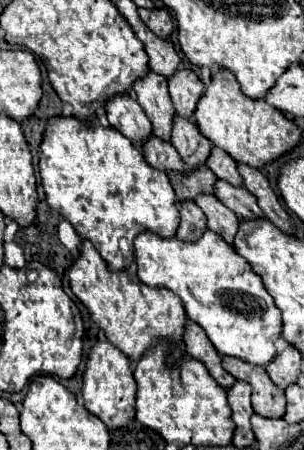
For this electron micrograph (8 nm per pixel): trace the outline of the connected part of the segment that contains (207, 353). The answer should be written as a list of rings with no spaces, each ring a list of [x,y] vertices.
[[[188,321],[184,327],[184,343],[186,343],[186,351],[202,361],[206,365],[206,369],[210,371],[210,375],[224,387],[230,389],[232,381],[236,381],[230,373],[224,371],[222,361],[220,361],[220,353],[216,353],[216,349],[212,349],[212,343],[208,341],[204,329],[200,329],[200,325],[196,325],[194,321]]]

